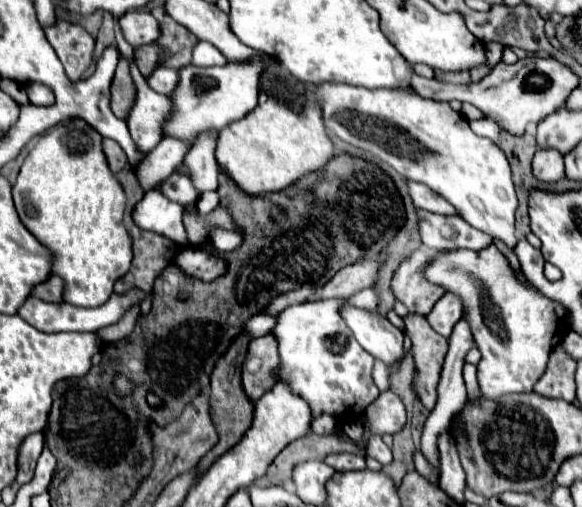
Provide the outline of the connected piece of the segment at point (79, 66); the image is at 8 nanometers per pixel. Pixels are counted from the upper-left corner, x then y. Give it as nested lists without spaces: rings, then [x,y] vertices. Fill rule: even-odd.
[[[56,18],[52,26],[42,28],[50,46],[56,50],[66,76],[70,80],[80,80],[82,72],[92,62],[94,38],[80,24]]]

